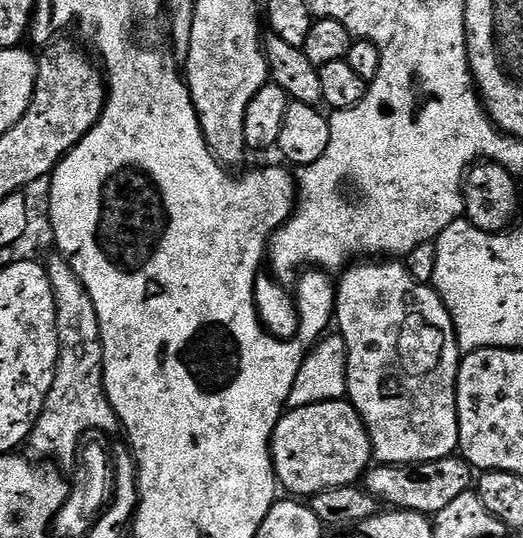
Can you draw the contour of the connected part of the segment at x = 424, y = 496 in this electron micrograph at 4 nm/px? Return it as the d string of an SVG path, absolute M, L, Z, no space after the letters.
M453 454L446 458L427 460L417 464L373 466L363 477L362 484L368 489L369 494L375 496L389 509L420 512L423 516L434 518L445 506L450 506L450 502L455 502L461 494L469 492L474 484L474 469L464 461L463 456Z

